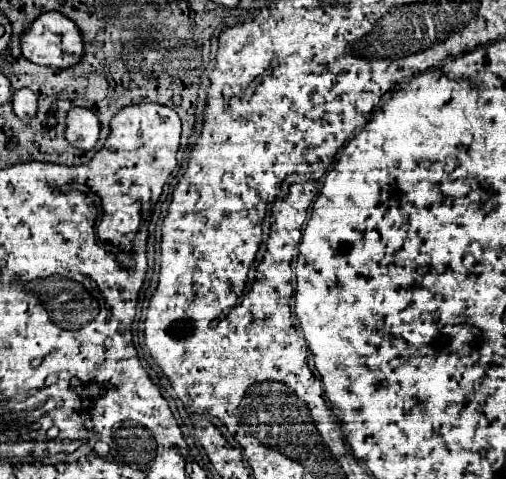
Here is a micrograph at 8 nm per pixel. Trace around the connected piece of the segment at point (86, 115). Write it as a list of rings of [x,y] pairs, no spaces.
[[[75,107],[67,113],[67,127],[65,127],[65,139],[83,151],[93,149],[93,145],[99,139],[99,119],[93,111]]]

